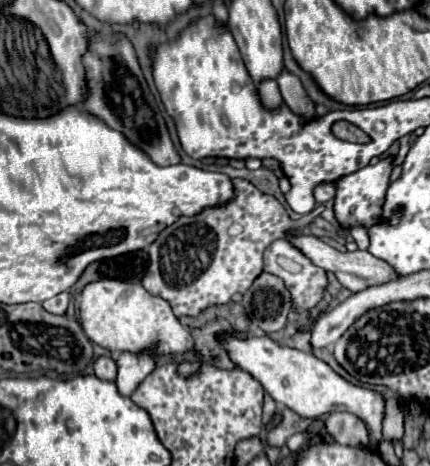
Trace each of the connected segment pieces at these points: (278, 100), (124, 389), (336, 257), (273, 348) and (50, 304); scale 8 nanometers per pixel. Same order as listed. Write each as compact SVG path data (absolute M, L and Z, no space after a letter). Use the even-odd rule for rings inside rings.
M262 80L258 84L258 92L260 92L260 98L264 102L266 108L278 108L282 104L282 96L280 96L280 90L276 86L278 82L276 80Z
M122 352L116 356L116 368L116 388L122 396L130 396L138 384L154 370L154 354Z
M298 234L298 236L288 236L288 240L300 248L316 266L322 266L326 272L334 272L340 280L340 284L352 292L360 292L360 290L366 290L370 286L380 286L380 284L386 284L386 282L392 282L392 280L398 280L400 274L384 260L372 256L370 252L362 252L362 250L356 250L356 252L338 252L336 248L324 244L320 238L316 236L306 236L306 234Z
M222 334L222 338L226 338L224 348L228 350L228 354L234 360L234 364L240 366L242 370L246 370L248 374L252 374L252 378L256 378L262 384L262 388L278 404L284 404L290 410L294 410L296 414L300 414L304 418L310 418L310 420L320 418L322 414L336 412L336 410L352 412L352 414L356 414L358 418L362 418L366 422L372 440L376 440L376 442L380 440L380 426L382 426L382 420L384 420L384 398L376 390L370 390L370 388L364 388L364 386L354 386L348 380L344 380L342 376L338 376L326 362L322 362L320 358L316 358L312 352L300 352L300 350L294 350L294 348L278 346L276 342L272 342L266 336L262 336L262 338L248 338L248 340L236 340L234 336Z
M62 292L62 294L54 296L54 298L48 298L42 306L46 310L50 310L52 314L64 314L66 308L68 308L68 302L70 302L70 294L68 292Z

